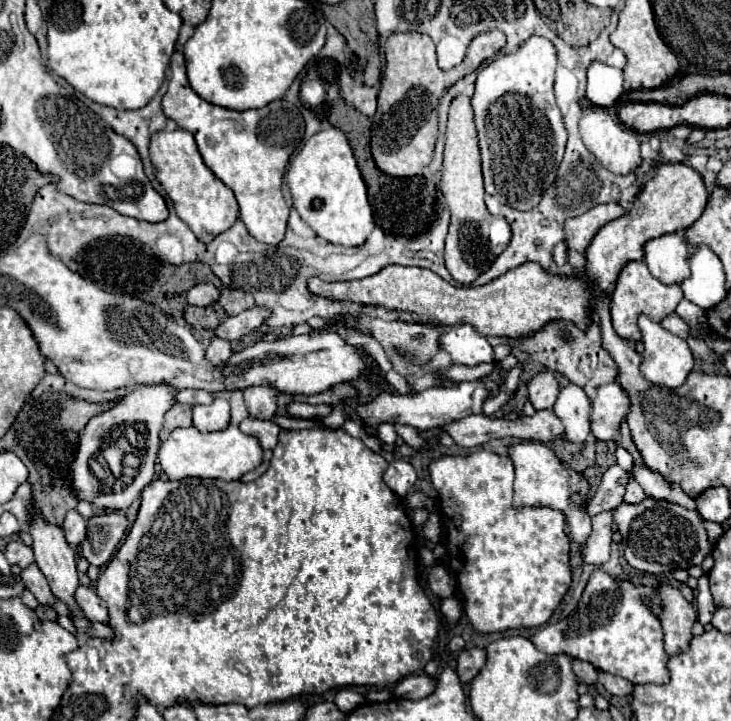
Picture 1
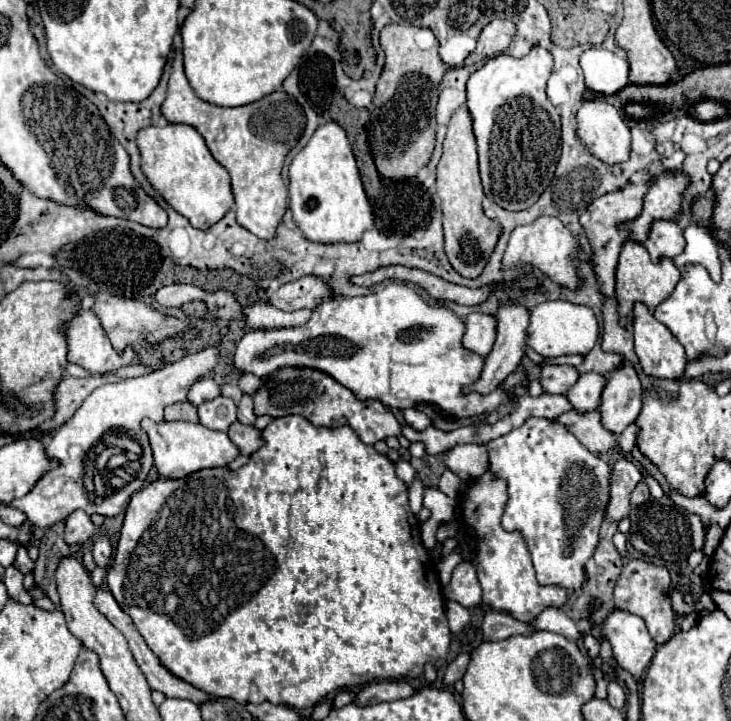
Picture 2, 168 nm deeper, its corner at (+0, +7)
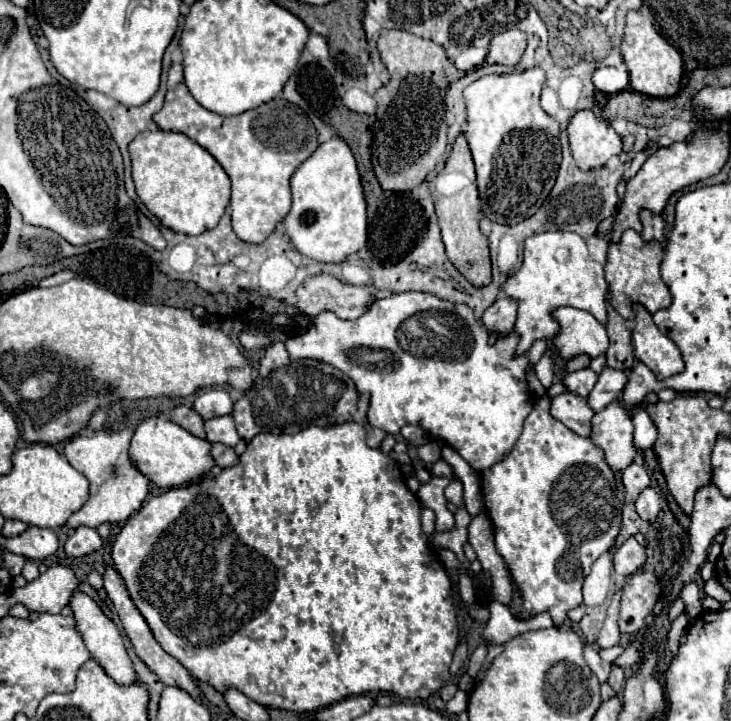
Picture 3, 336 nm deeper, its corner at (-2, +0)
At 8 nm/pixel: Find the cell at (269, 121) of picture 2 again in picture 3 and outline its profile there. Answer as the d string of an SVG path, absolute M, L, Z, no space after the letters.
M172 64L170 68L166 102L164 102L164 108L154 116L154 122L162 130L186 134L202 148L206 148L220 162L220 166L226 170L226 174L232 180L232 200L230 200L232 228L240 240L254 242L254 244L264 242L274 232L276 224L284 220L284 216L290 210L290 178L294 170L318 148L316 128L310 122L310 118L306 116L304 110L300 110L296 104L290 104L286 100L272 100L254 110L248 110L238 116L228 116L228 118L202 108L186 88L186 82L182 76L182 64Z

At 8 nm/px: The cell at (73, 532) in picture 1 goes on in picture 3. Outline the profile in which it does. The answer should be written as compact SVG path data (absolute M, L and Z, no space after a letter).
M78 526L72 536L68 536L64 550L68 556L86 556L102 546L102 538L94 528L88 526Z

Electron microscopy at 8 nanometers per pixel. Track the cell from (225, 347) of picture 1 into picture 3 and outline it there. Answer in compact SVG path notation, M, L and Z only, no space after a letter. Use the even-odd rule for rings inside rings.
M122 424L120 428L102 426L92 436L74 436L64 444L64 456L90 482L90 498L88 502L74 512L66 528L76 528L86 524L90 528L98 528L100 524L118 524L124 522L132 512L140 510L144 498L148 496L148 476L144 476L132 462L128 454L128 446L134 434L134 424ZM106 448L106 450L104 450Z

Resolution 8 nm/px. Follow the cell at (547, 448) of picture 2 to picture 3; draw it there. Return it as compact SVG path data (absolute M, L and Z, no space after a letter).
M542 396L536 404L534 410L530 412L530 416L524 422L524 430L520 434L520 438L516 440L516 446L494 466L490 466L488 470L480 472L480 480L482 480L482 494L484 494L484 506L486 512L494 524L494 540L496 540L496 548L498 552L504 556L506 566L512 572L512 578L518 582L518 586L522 588L522 596L524 596L524 616L534 616L540 612L550 612L554 626L562 626L566 620L566 612L578 604L582 604L582 582L584 578L590 574L590 566L598 560L600 554L608 552L610 546L614 544L618 532L620 532L620 516L622 516L622 506L624 506L624 498L620 496L618 488L616 488L616 478L614 472L610 470L610 466L604 462L602 450L596 448L588 438L578 436L576 432L572 432L570 428L566 428L560 420L550 416L550 396Z

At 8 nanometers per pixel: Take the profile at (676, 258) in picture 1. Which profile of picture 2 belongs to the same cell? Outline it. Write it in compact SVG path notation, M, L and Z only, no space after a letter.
M658 219L652 223L648 239L644 241L644 247L648 249L654 263L662 257L674 259L676 255L682 253L682 247L684 247L682 229L674 221Z

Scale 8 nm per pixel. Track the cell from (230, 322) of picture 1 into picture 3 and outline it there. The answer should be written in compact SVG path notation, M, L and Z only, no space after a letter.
M316 274L298 286L296 306L310 318L322 310L332 310L338 318L354 320L372 304L374 292L374 286L352 286L330 274Z

